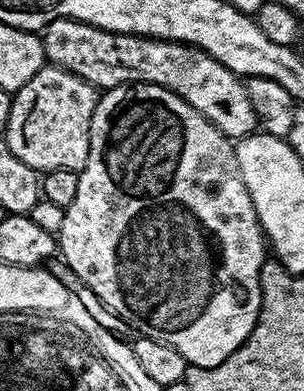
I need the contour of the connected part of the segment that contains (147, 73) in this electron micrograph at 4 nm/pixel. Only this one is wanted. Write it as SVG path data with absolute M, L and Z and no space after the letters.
M56 19L43 29L45 58L54 67L62 67L78 75L83 81L98 89L124 87L130 83L154 83L176 93L187 105L191 105L204 119L211 121L228 139L244 139L246 135L258 130L255 109L251 109L251 100L247 97L244 82L231 69L227 69L215 57L211 57L198 47L189 47L185 43L173 43L169 39L149 39L146 35L128 35L104 31L89 23L80 23L77 19Z

